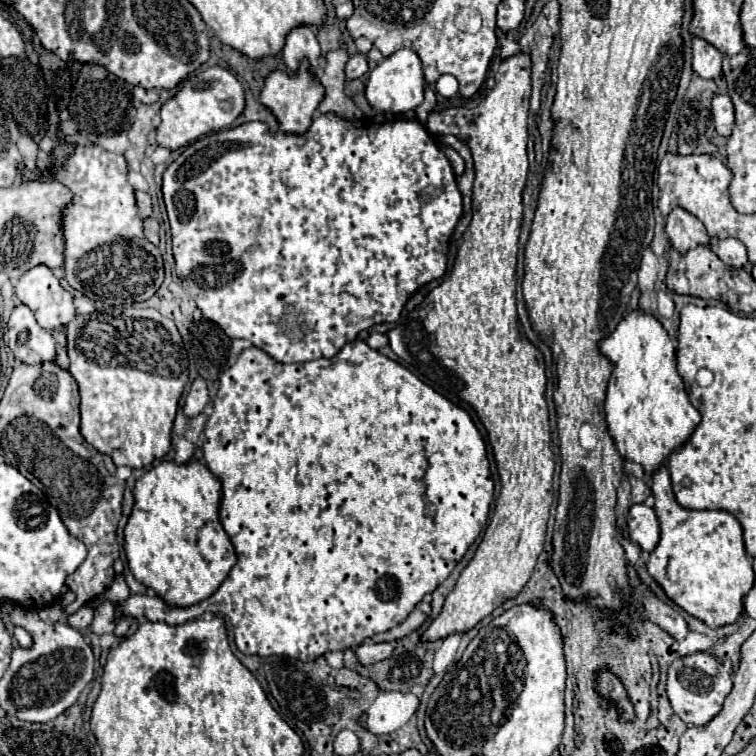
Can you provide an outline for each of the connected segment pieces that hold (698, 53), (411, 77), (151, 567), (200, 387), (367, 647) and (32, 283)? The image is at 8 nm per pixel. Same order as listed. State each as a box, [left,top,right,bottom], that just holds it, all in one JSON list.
[[691,38,723,80],[365,48,425,114],[125,462,237,606],[183,376,209,418],[355,642,393,666],[15,264,75,330]]

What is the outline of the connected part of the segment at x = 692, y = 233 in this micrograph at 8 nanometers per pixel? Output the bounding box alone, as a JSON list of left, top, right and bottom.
[667,208,709,254]

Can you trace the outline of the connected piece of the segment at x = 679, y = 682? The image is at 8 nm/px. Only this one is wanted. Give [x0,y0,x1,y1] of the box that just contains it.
[667,654,731,724]

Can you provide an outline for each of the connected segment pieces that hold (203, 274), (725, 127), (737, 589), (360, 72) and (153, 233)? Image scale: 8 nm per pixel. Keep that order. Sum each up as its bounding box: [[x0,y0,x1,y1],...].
[[163,114,461,362],[711,94,735,136],[647,464,755,628],[345,54,369,80],[143,216,159,246]]

